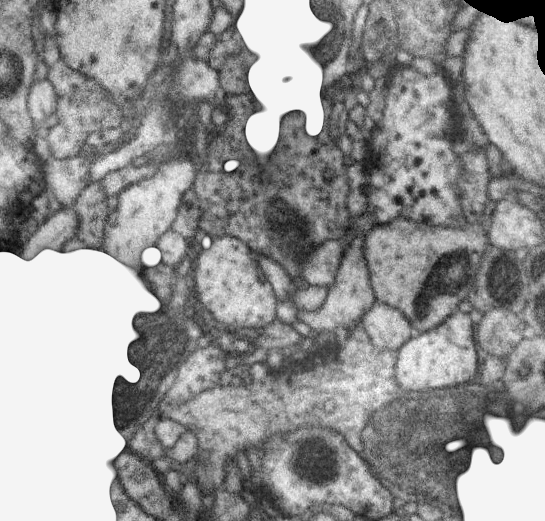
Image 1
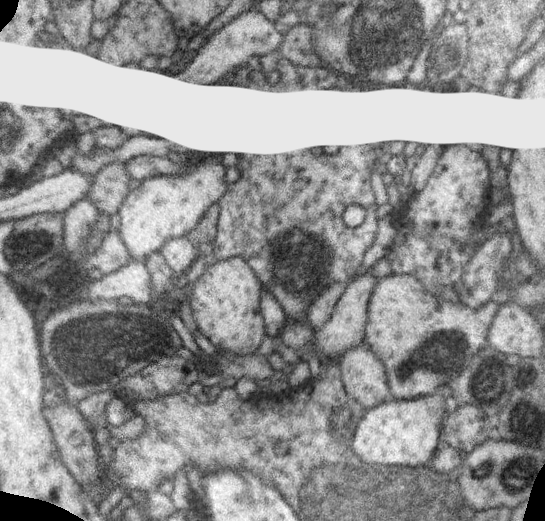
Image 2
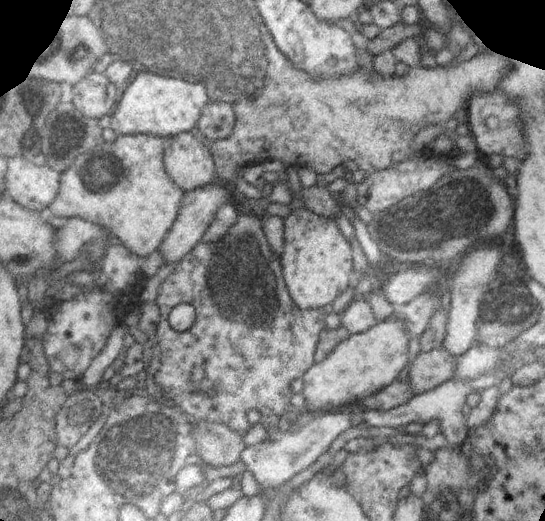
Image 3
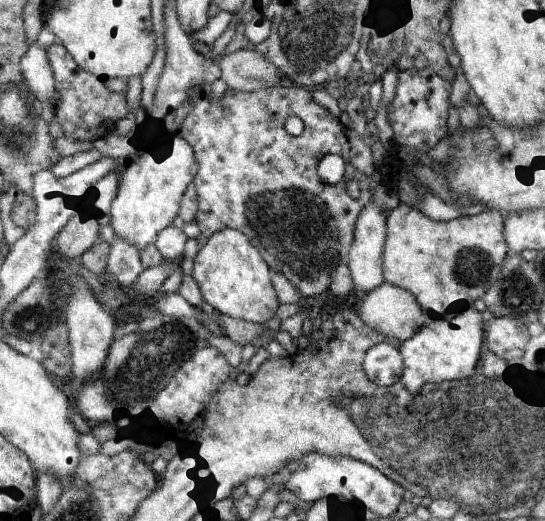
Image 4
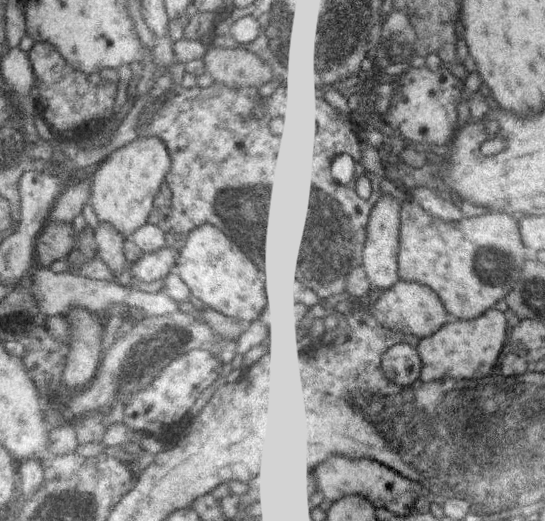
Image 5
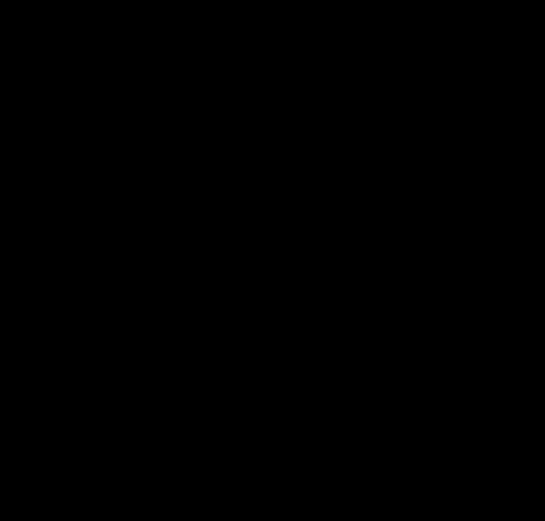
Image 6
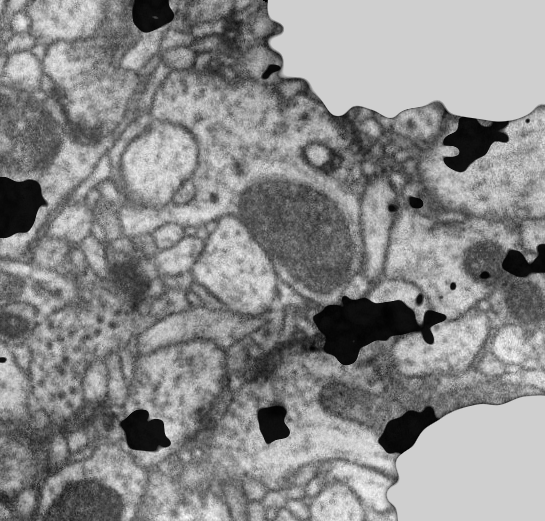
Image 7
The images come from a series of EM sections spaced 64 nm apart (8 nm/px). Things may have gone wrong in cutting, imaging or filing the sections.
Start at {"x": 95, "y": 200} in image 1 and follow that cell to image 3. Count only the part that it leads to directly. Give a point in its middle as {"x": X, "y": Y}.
{"x": 428, "y": 368}

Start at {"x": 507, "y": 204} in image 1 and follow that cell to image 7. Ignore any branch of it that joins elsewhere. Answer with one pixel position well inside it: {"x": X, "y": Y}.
{"x": 540, "y": 236}

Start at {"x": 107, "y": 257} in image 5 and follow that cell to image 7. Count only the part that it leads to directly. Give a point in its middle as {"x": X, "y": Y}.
{"x": 251, "y": 144}

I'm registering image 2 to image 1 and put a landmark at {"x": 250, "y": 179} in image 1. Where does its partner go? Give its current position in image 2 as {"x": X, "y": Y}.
{"x": 275, "y": 209}

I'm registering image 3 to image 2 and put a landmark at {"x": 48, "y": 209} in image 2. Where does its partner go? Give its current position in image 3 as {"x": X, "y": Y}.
{"x": 488, "y": 348}

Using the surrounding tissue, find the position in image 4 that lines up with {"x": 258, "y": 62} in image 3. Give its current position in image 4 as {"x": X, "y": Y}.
{"x": 369, "y": 435}

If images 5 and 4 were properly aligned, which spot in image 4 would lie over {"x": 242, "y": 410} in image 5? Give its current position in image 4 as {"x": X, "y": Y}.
{"x": 258, "y": 410}

